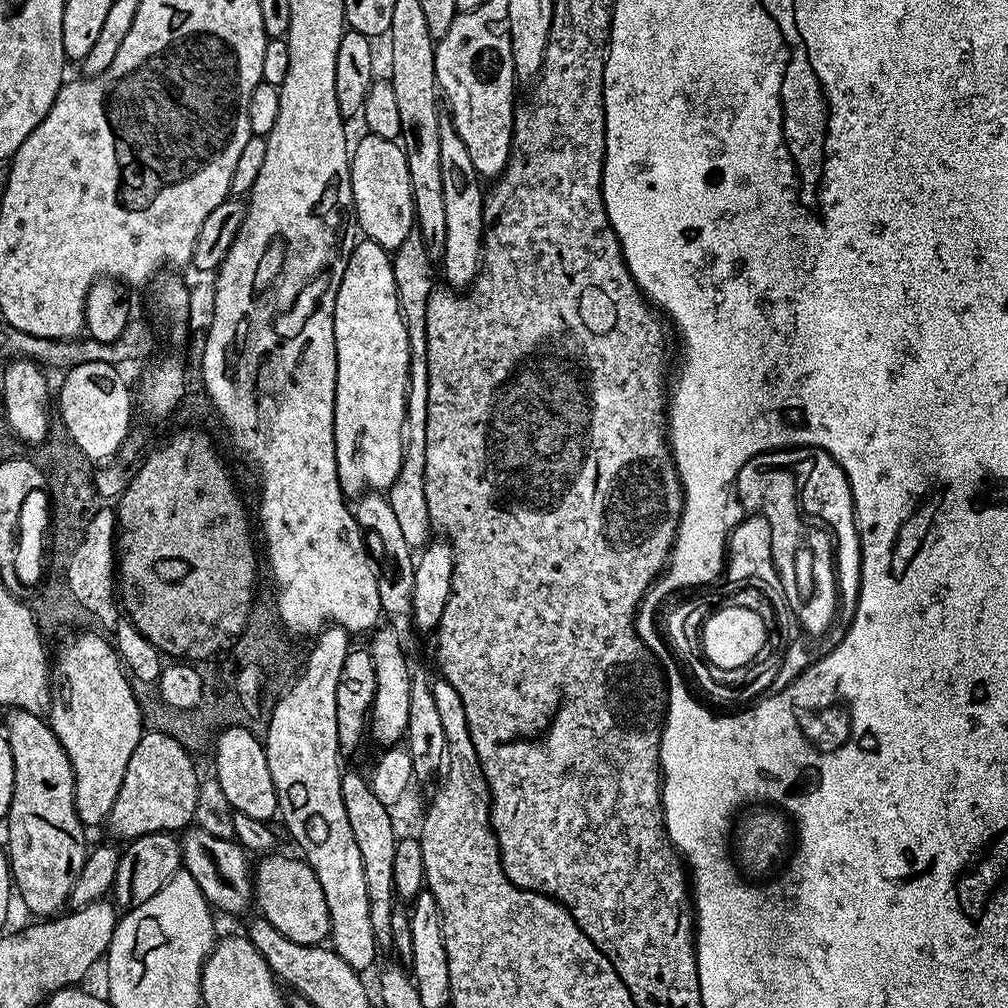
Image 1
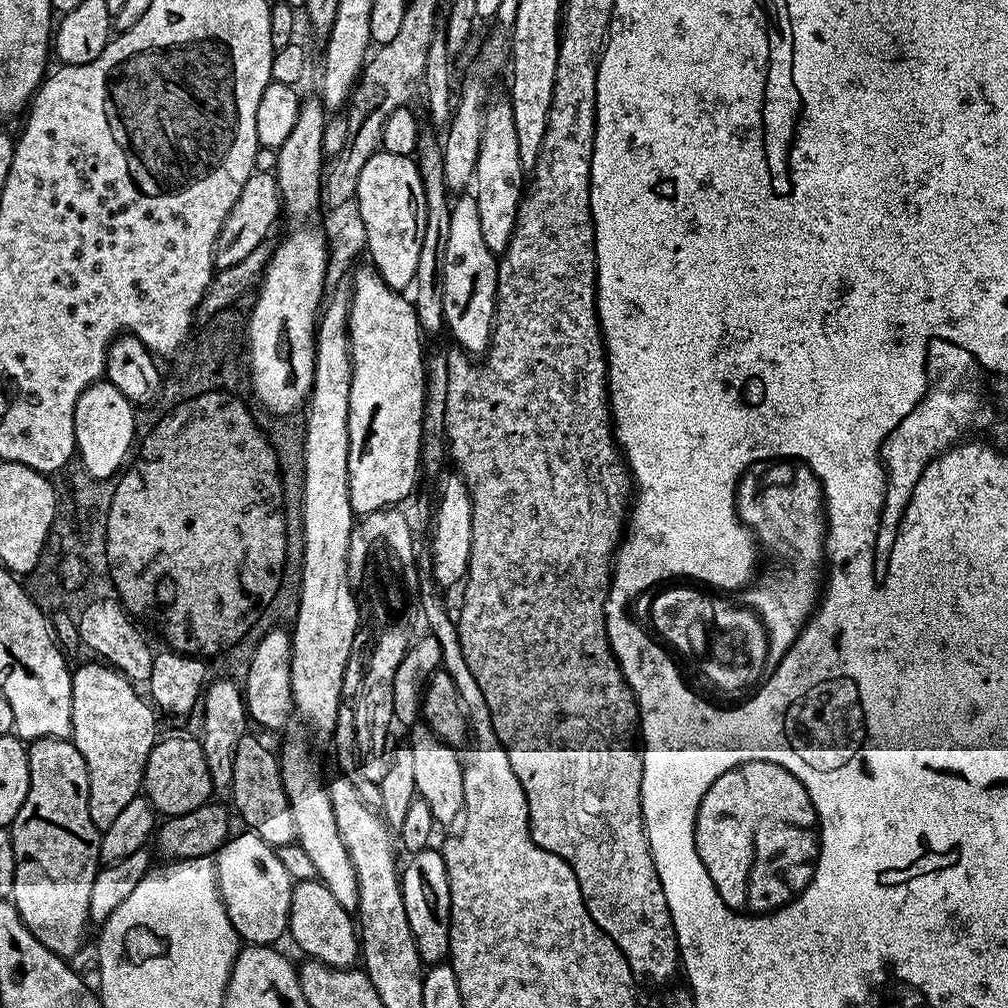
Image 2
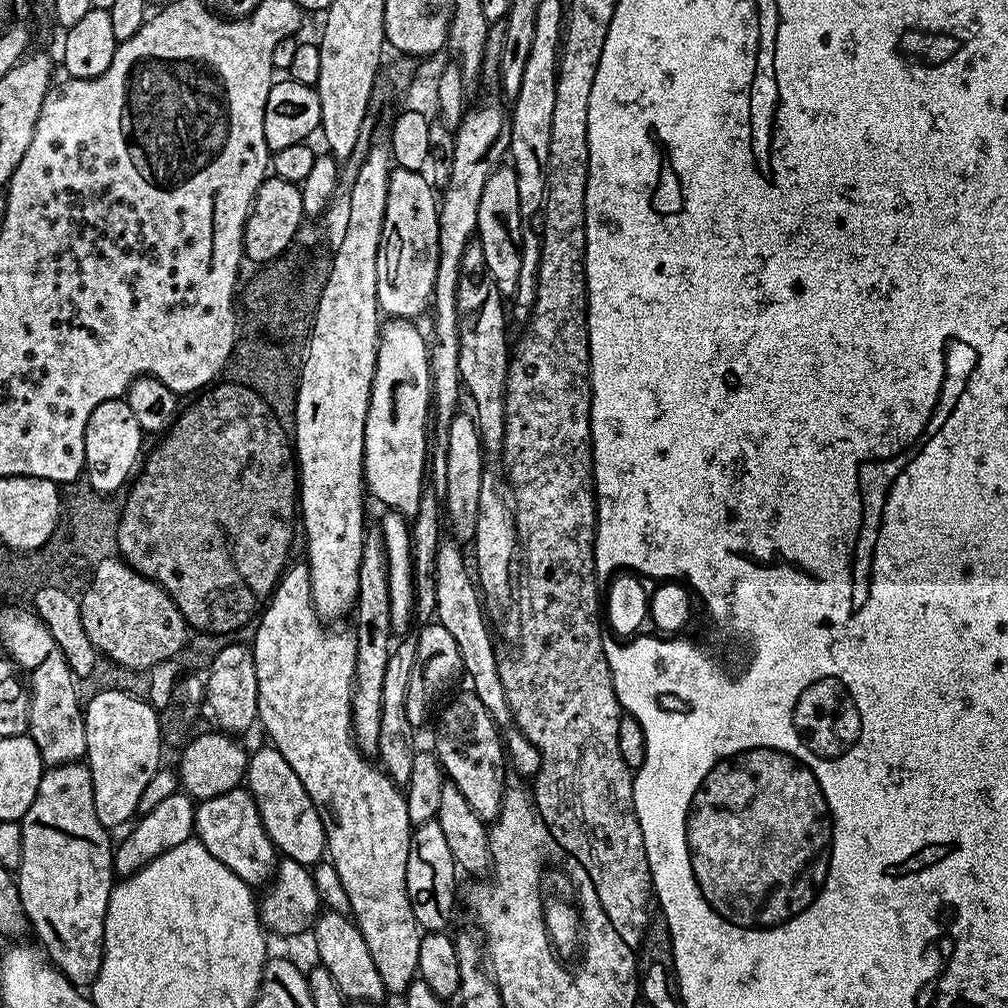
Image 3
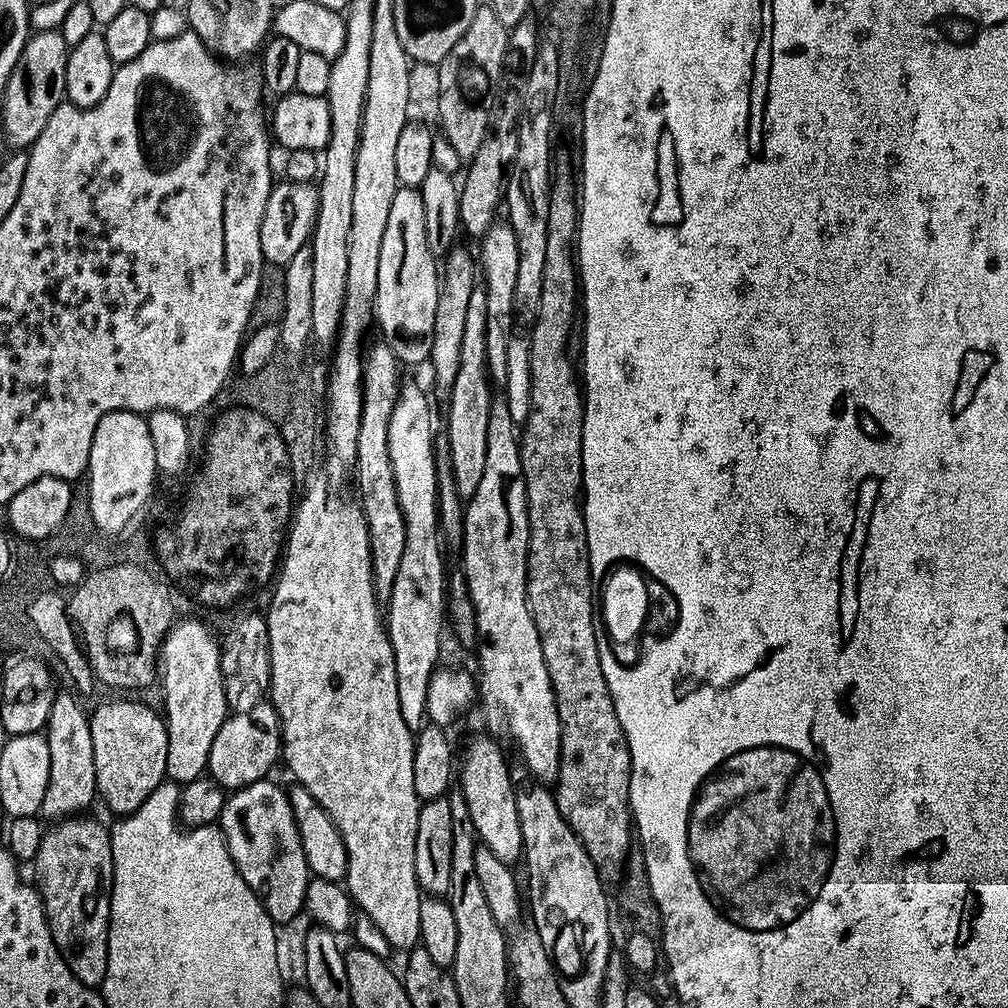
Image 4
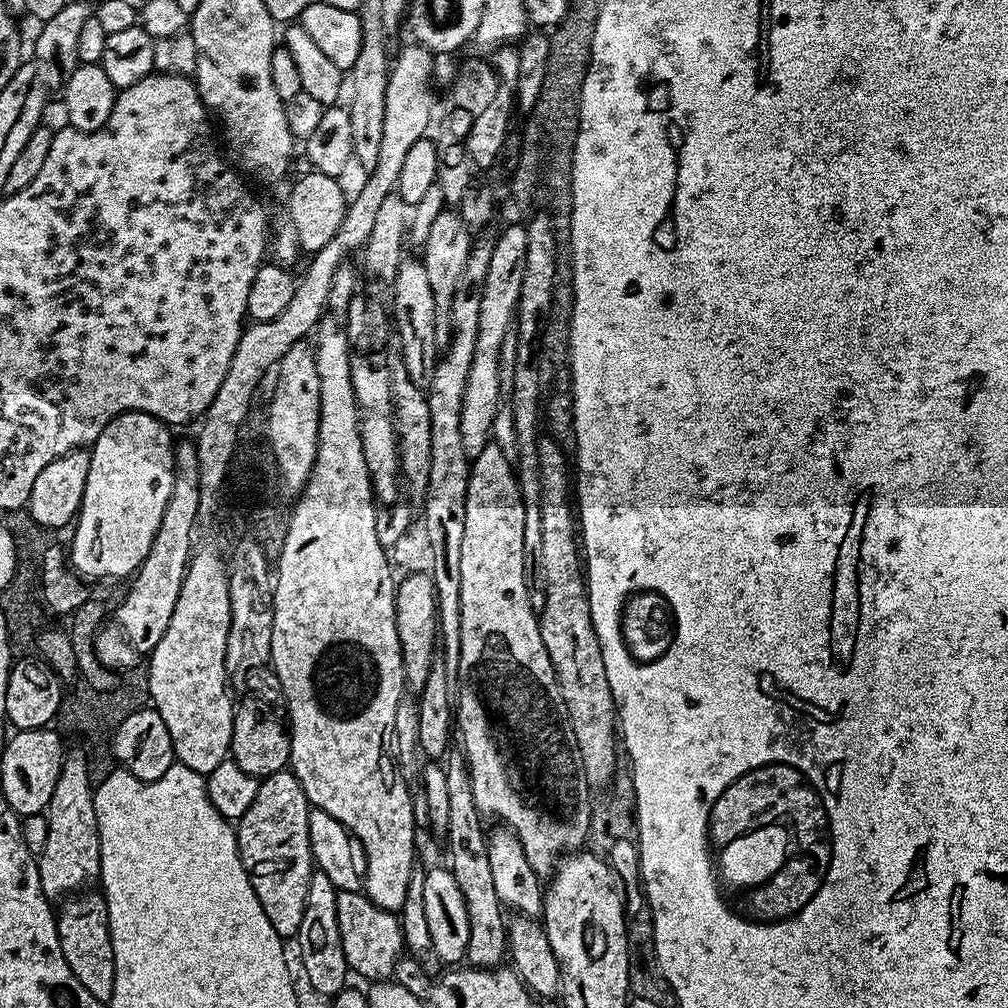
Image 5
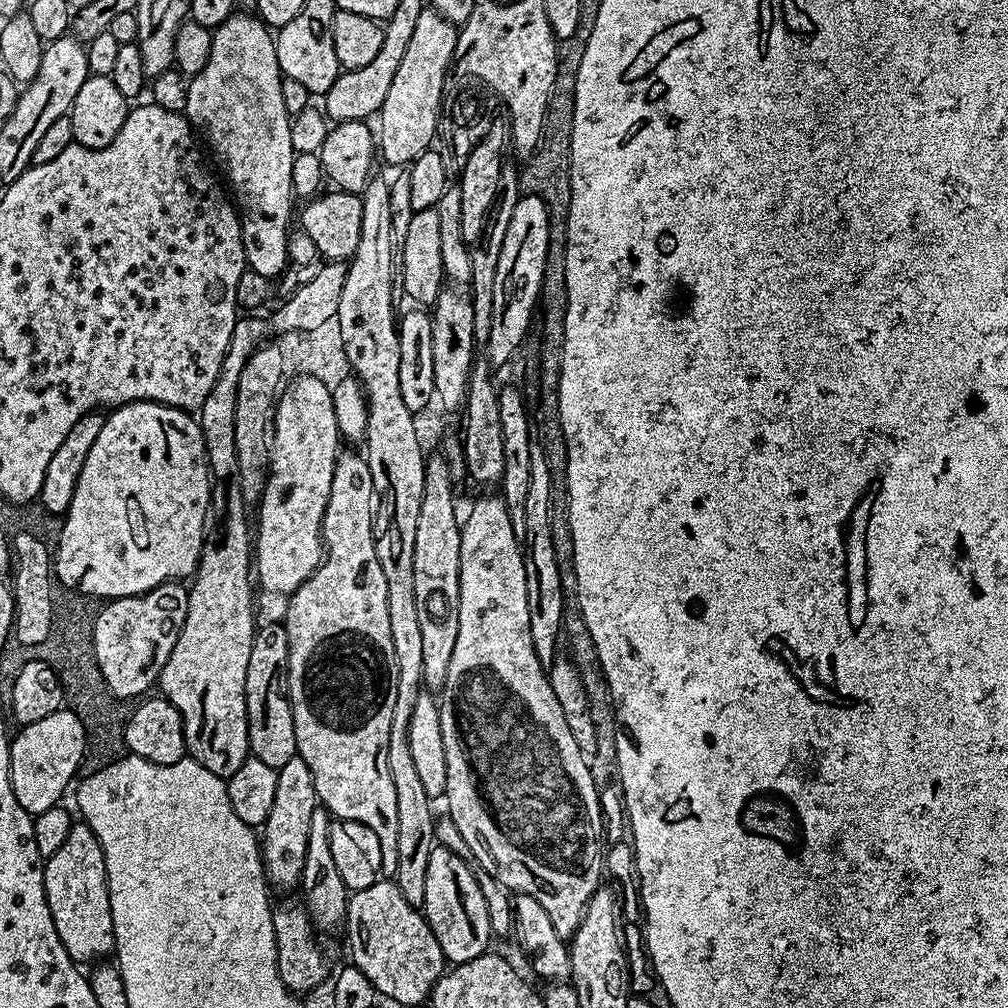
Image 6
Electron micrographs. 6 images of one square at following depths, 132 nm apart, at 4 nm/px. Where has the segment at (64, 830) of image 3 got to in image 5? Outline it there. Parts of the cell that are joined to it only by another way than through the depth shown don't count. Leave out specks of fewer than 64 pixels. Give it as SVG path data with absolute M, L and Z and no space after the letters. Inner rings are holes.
M92 890L69 895L59 905L61 908L58 908L56 916L56 929L66 966L74 970L74 978L78 978L78 982L82 982L82 986L86 986L94 998L108 1002L114 994L114 958L108 929L108 907L99 891L88 891Z

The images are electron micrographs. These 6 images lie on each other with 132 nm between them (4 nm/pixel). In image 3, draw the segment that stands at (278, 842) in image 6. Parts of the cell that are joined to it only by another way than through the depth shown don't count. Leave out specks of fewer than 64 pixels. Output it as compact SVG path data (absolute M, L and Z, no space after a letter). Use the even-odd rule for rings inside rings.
M241 786L218 798L201 800L196 804L194 814L194 836L200 841L222 866L226 866L249 886L267 885L278 868L278 853L264 829L256 799L249 794L247 787Z

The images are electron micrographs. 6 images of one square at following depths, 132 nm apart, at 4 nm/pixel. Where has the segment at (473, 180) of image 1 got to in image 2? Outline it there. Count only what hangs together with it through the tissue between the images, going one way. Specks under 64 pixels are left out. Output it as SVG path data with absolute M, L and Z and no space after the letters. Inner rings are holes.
M464 194L457 200L451 205L450 235L446 245L445 289L442 299L444 322L447 331L452 331L453 338L461 344L457 345L465 353L484 354L492 342L496 318L498 256L482 239L482 225L478 219L478 202L475 195Z

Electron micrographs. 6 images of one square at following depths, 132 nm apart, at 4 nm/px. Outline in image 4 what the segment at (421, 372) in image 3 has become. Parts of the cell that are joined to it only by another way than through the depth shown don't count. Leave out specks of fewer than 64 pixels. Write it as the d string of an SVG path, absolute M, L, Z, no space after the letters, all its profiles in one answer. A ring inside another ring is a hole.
M401 387L400 397L390 416L388 431L390 462L394 470L394 482L398 490L398 504L402 506L402 518L406 522L406 550L402 550L402 562L398 566L398 578L394 578L394 590L386 602L386 627L388 641L394 650L394 674L398 682L400 713L406 726L413 730L425 723L427 688L432 673L438 667L440 635L446 632L446 576L444 560L440 557L442 533L438 527L436 506L436 457L432 452L432 408L428 396L416 388Z

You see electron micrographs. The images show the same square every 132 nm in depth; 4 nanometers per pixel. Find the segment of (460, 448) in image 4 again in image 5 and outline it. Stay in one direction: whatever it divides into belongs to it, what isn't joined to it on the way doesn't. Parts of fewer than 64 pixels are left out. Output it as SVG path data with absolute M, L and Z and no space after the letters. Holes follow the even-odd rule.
M523 223L512 224L500 237L495 237L494 254L490 254L490 270L486 270L486 282L482 286L482 308L478 310L478 338L474 341L474 359L470 362L470 374L466 374L466 394L462 394L462 447L469 461L478 458L492 440L494 414L498 414L498 370L502 341L514 328L516 307L522 290L522 270L526 270L526 227Z

